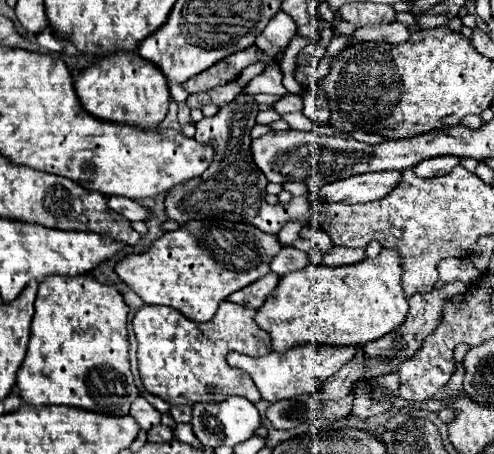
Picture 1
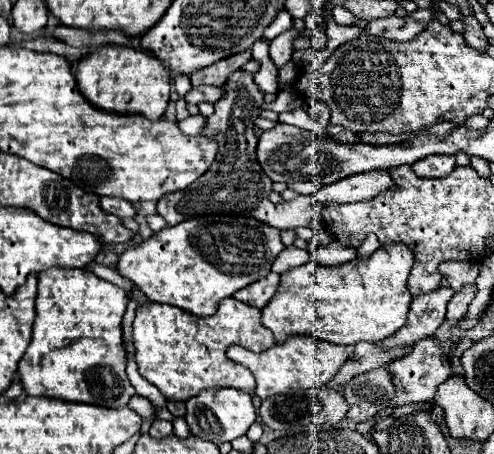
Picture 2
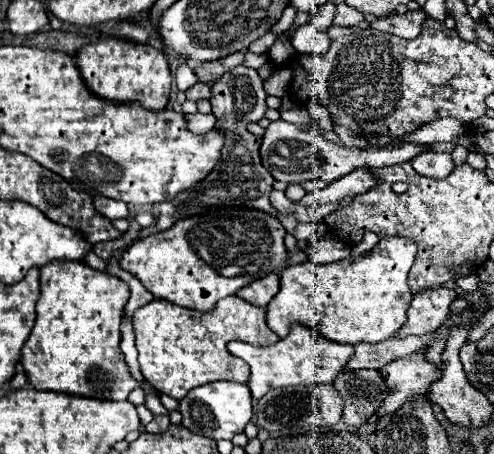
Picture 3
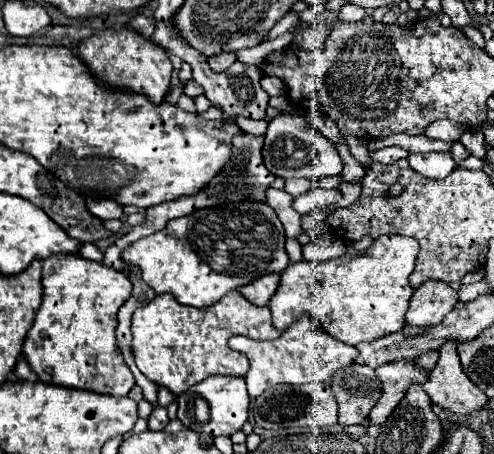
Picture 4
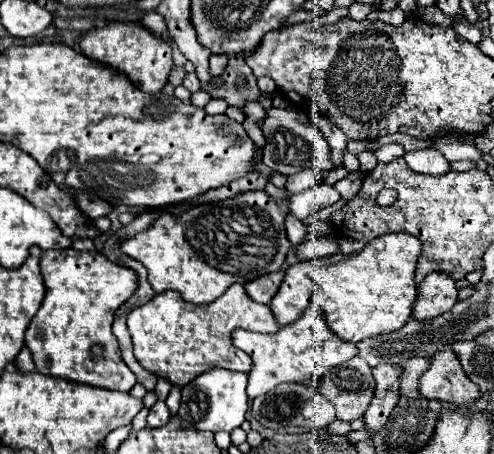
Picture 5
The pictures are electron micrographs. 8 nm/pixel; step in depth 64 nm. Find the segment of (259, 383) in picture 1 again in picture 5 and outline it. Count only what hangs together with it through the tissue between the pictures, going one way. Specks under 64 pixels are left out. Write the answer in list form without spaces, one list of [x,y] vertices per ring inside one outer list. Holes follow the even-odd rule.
[[[310,306],[296,322],[282,326],[274,334],[260,334],[236,328],[232,332],[232,340],[236,346],[250,354],[252,370],[248,372],[248,398],[254,400],[276,388],[282,382],[308,382],[318,380],[330,368],[344,364],[352,356],[356,356],[356,344],[340,340],[326,324],[324,312],[318,306]]]

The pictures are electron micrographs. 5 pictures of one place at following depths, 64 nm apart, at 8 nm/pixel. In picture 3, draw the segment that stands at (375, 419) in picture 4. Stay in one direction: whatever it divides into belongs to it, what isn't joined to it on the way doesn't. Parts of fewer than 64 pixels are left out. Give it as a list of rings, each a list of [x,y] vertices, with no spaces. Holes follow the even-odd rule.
[[[418,352],[416,356],[404,356],[392,364],[386,364],[380,374],[388,386],[388,396],[376,410],[378,418],[394,412],[414,396],[428,394],[428,386],[440,378],[440,368],[428,364],[424,354]]]

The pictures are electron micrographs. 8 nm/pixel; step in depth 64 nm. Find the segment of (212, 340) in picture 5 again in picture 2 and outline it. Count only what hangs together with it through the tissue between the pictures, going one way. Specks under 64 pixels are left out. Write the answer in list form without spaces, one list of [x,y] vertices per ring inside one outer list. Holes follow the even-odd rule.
[[[234,298],[220,300],[218,312],[206,318],[194,316],[176,306],[146,302],[136,310],[136,318],[132,324],[136,362],[140,366],[138,370],[166,396],[166,400],[172,402],[184,402],[188,400],[188,396],[196,396],[196,392],[204,388],[220,386],[234,386],[246,390],[248,394],[254,394],[252,386],[256,384],[252,372],[246,366],[228,360],[226,350],[230,344],[246,346],[252,352],[262,352],[274,346],[276,340],[272,332],[262,326],[260,316],[262,310]]]

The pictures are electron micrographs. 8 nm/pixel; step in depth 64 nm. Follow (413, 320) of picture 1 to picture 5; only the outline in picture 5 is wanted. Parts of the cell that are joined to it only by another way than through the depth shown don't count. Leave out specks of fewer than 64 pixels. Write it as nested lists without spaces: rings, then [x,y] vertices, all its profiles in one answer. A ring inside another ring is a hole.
[[[432,272],[418,286],[418,298],[414,302],[412,316],[418,320],[426,320],[432,316],[440,316],[448,312],[458,300],[458,288],[450,274]]]

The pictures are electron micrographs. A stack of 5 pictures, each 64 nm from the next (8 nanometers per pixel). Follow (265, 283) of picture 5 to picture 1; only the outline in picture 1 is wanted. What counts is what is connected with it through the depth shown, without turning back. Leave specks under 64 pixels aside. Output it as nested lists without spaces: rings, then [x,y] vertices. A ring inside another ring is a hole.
[[[268,272],[268,276],[264,276],[262,280],[256,280],[256,284],[250,284],[248,288],[242,288],[240,292],[234,292],[230,296],[230,302],[242,304],[242,306],[250,306],[250,308],[260,308],[264,304],[264,300],[268,298],[268,294],[278,286],[280,276],[274,272]]]

